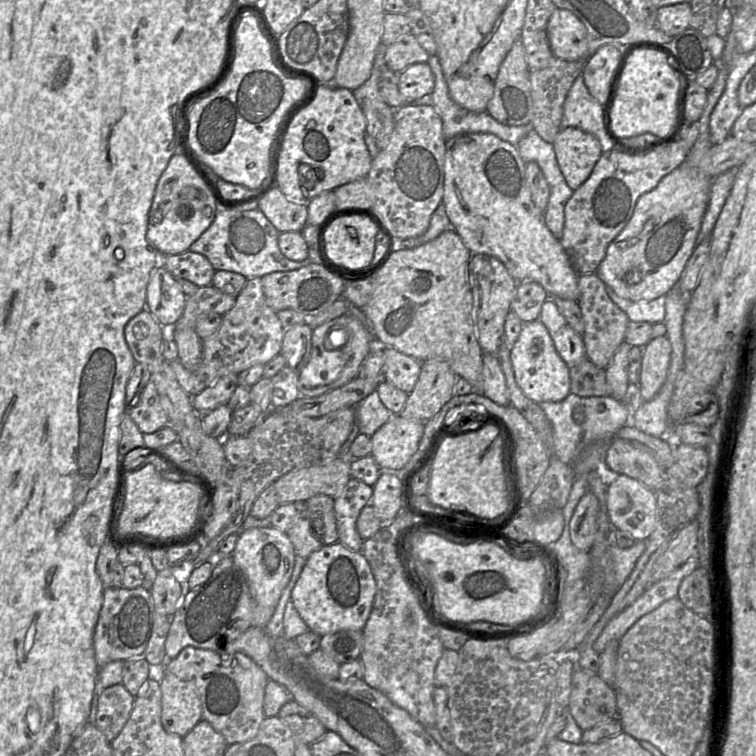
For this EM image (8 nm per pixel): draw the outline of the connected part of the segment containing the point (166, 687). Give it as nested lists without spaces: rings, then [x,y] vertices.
[[[164,670],[160,688],[162,726],[169,733],[184,737],[202,719],[199,693],[190,682]]]

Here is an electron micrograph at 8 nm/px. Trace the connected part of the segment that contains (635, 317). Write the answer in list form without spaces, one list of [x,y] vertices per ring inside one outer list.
[[[606,285],[610,299],[626,313],[631,322],[649,322],[656,324],[665,318],[665,296],[653,300],[631,301],[618,296],[614,290]]]

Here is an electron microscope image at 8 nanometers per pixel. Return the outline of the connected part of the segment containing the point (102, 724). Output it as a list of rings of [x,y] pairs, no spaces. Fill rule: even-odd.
[[[115,684],[105,688],[98,700],[96,727],[108,741],[113,741],[127,723],[135,697],[125,686]]]

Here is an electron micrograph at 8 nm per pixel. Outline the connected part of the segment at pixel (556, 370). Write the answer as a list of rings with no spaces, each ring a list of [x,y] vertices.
[[[539,319],[523,323],[511,349],[510,360],[517,385],[533,402],[559,402],[571,393],[569,367],[559,356],[547,328]]]

